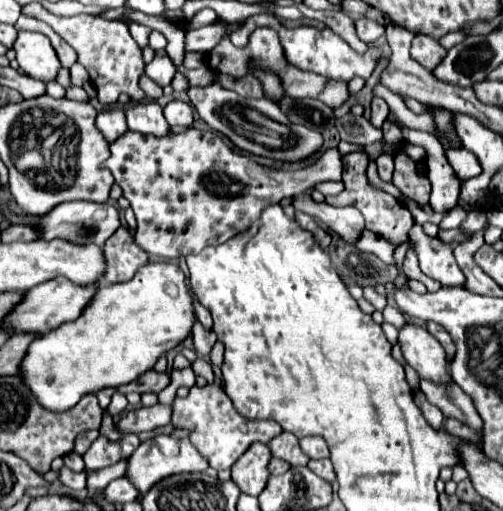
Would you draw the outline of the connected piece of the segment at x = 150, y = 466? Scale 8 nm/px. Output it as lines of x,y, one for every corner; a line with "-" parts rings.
158,435
154,439
148,439
144,443
140,443
138,451
134,451
134,455
130,457
130,465
128,465
128,473
126,477
142,491
146,493
154,483
158,483
160,479
174,475
174,473
184,473
184,471
206,471
208,463
206,459
202,459
202,455
198,455
198,449
190,443
188,437
184,439
176,439
172,435

